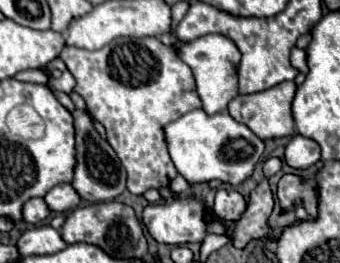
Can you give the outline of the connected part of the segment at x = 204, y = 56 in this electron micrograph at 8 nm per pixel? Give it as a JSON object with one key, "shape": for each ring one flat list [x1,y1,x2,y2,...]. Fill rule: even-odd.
{"shape":[[162,34,160,40,168,46,178,46,178,54,182,62,186,62,194,74,196,80,196,92,202,100,202,108,206,114,218,114,226,110,228,102,238,96,238,74,236,66,240,62,240,50,236,50,236,44,220,34,208,34,204,38,198,38,196,42,182,44,178,38,172,34]]}

